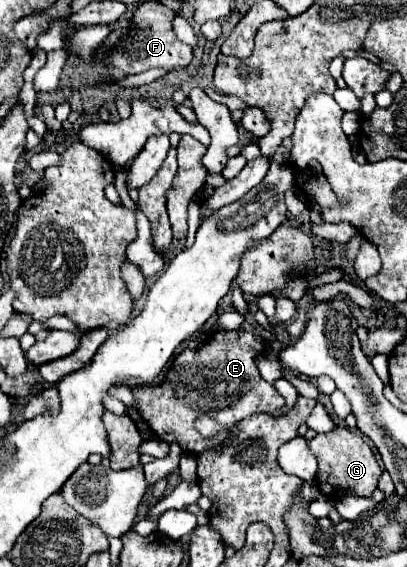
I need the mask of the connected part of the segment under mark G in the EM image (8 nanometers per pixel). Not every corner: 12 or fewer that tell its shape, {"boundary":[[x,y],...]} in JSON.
{"boundary":[[350,428],[316,434],[316,482],[326,498],[370,498],[382,468]]}

